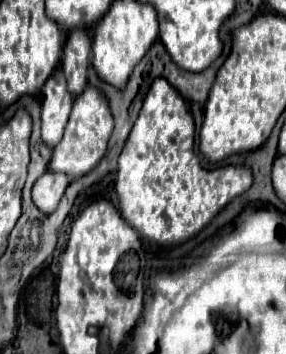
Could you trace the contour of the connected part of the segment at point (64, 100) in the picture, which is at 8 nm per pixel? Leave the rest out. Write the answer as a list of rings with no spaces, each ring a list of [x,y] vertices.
[[[61,69],[53,71],[53,75],[43,85],[43,141],[49,147],[55,147],[63,137],[63,129],[69,121],[73,95],[67,91],[67,81]]]

